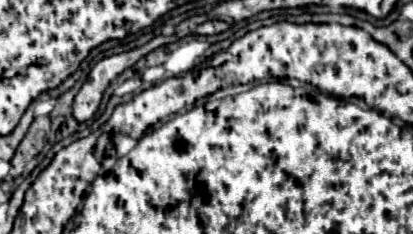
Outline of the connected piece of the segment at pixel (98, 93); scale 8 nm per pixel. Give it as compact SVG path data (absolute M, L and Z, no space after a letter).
M136 48L136 50L130 50L130 52L122 52L122 54L100 60L90 70L86 82L82 84L80 92L76 94L76 98L72 102L72 116L78 122L84 122L84 120L92 118L94 112L98 110L98 106L100 106L102 94L108 88L110 80L114 76L118 76L120 72L124 72L126 68L134 66L142 56L144 56L144 52L140 48Z

